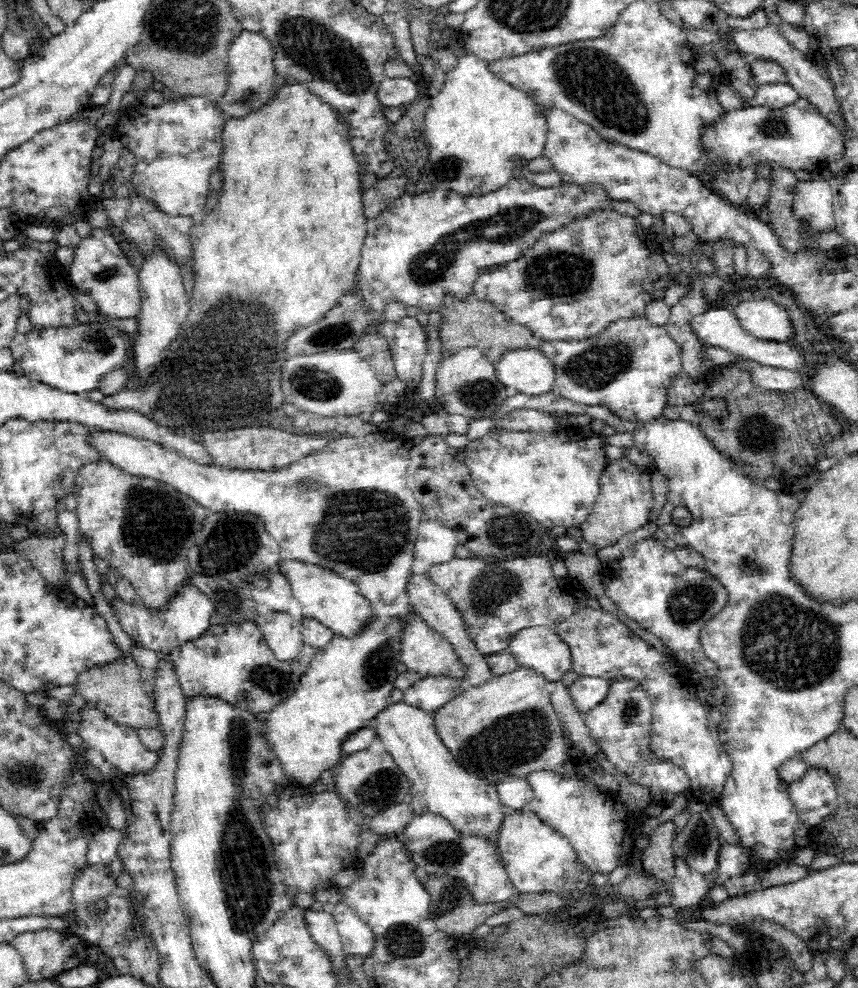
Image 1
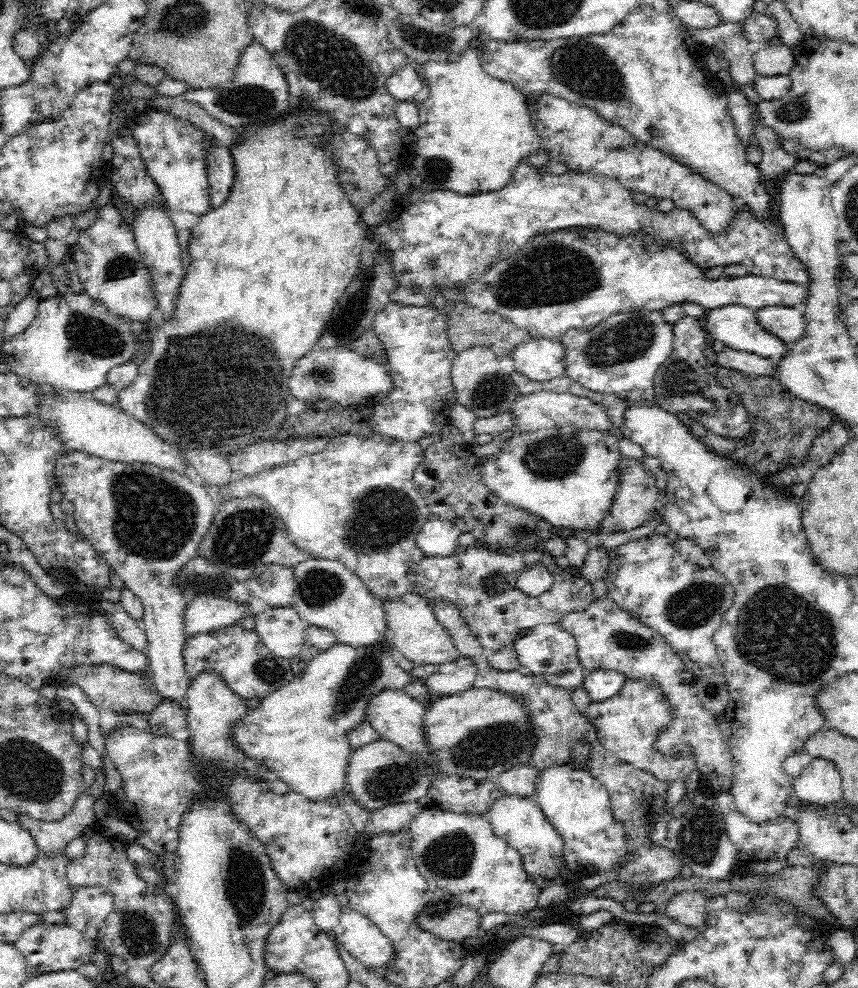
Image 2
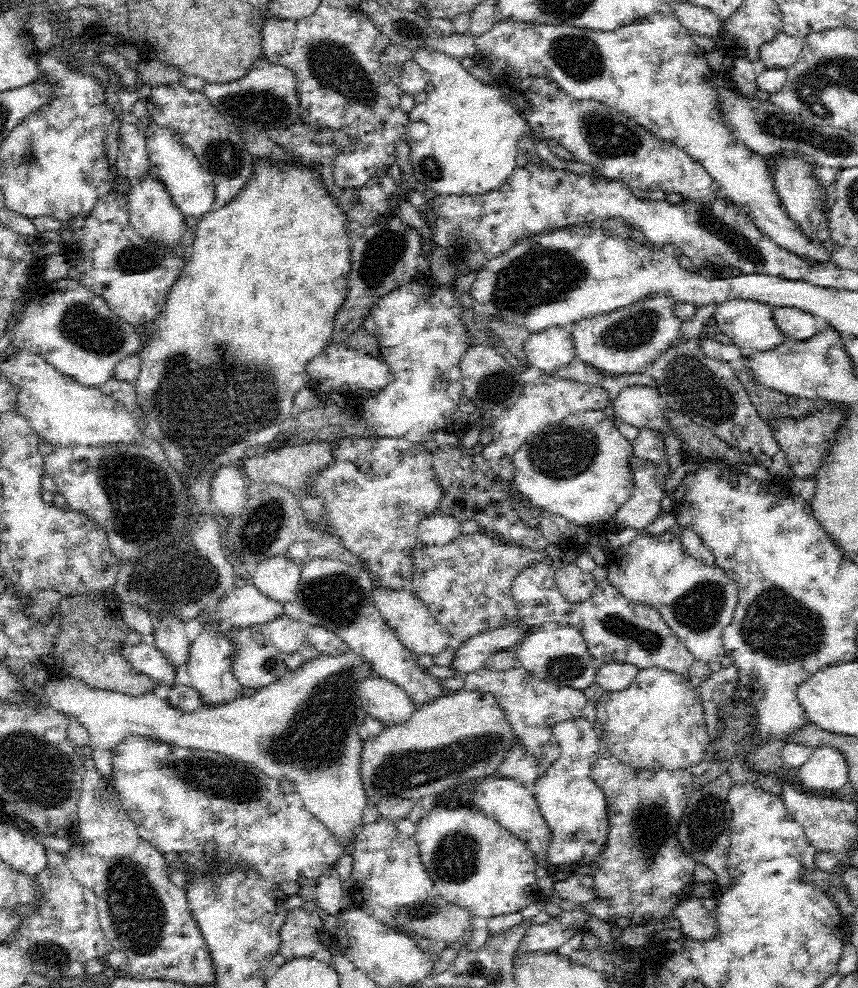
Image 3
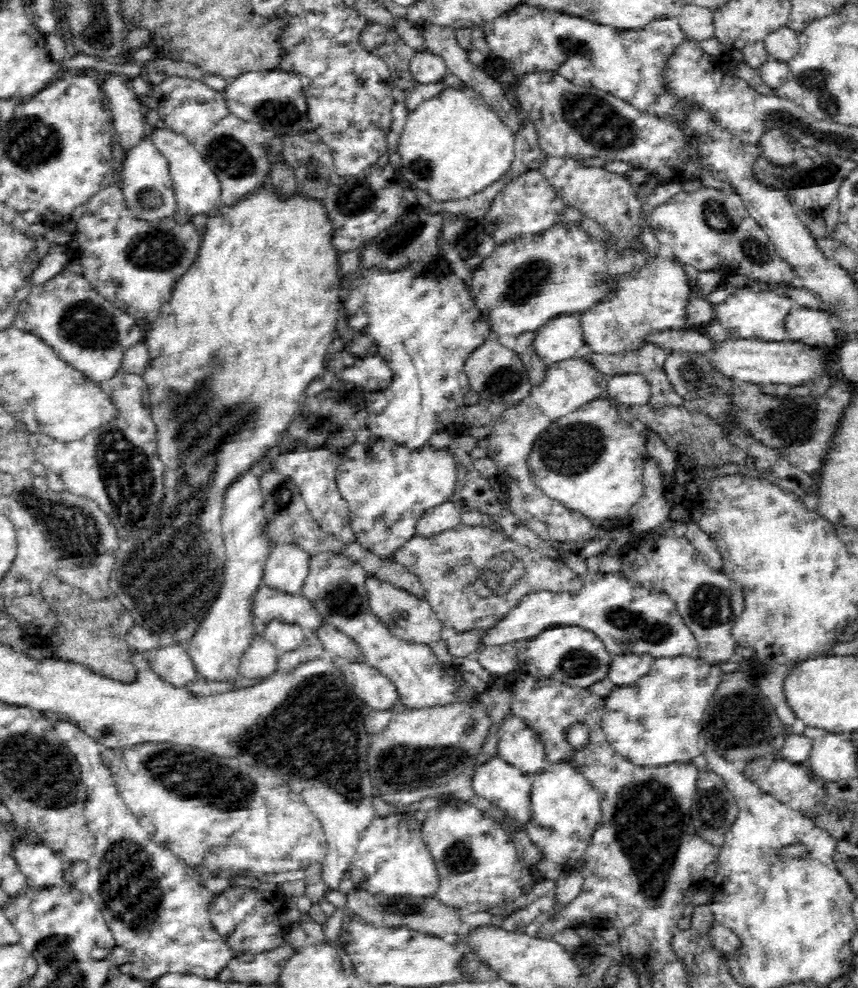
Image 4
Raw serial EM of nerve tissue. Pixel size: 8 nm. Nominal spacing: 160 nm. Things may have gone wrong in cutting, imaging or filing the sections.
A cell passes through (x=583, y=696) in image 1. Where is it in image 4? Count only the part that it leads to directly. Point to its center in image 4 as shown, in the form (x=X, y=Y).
(x=626, y=669)

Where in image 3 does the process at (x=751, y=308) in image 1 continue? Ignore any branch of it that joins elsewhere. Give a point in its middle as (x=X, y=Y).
(x=798, y=326)

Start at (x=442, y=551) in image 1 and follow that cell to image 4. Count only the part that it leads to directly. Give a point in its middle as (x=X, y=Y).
(x=449, y=515)

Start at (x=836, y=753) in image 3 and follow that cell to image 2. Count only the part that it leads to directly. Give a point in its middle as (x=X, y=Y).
(x=820, y=784)

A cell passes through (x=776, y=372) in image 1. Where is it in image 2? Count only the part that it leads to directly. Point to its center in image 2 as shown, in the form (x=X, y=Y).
(x=751, y=364)

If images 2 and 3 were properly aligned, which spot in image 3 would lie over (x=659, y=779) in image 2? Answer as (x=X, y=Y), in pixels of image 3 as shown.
(x=659, y=779)

